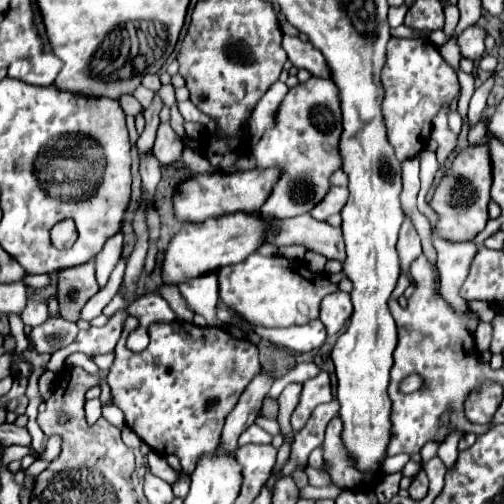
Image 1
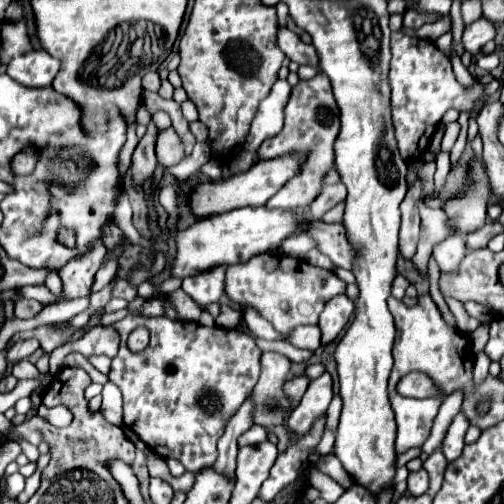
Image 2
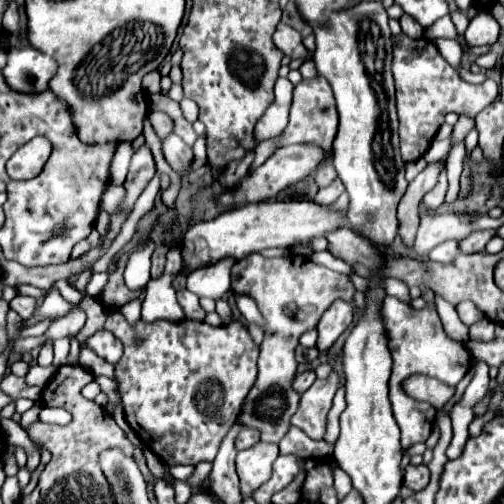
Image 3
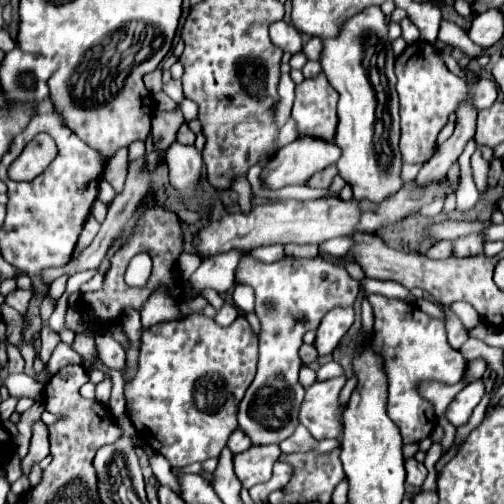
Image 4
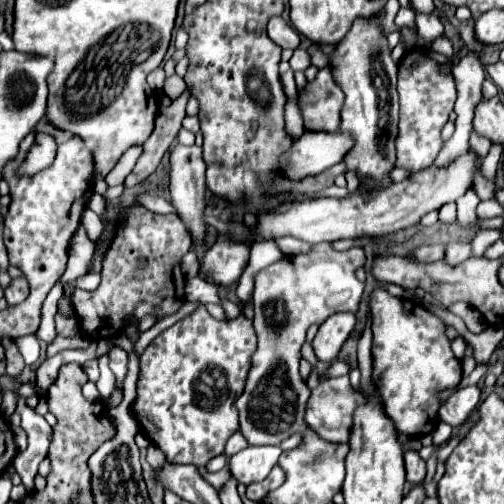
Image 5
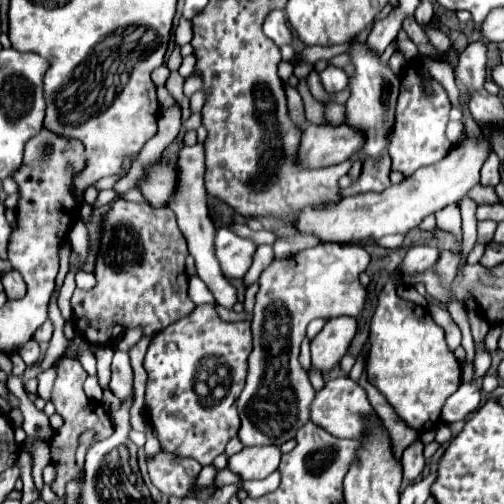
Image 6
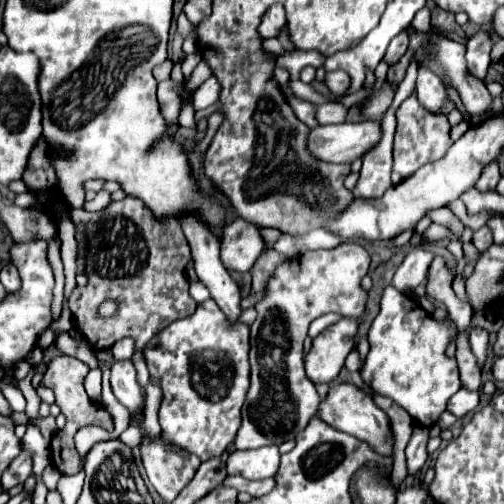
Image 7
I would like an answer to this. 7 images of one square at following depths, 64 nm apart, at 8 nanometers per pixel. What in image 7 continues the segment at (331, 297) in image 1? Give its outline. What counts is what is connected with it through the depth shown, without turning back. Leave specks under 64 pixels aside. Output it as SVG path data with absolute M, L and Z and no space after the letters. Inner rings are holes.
M340 318L312 340L312 350L306 356L306 376L314 384L330 384L344 366L344 358L354 348L358 322L354 318Z

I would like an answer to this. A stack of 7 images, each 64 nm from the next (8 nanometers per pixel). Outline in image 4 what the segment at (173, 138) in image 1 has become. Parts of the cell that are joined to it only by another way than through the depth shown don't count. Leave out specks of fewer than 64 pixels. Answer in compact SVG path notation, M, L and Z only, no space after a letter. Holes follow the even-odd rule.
M172 142L166 150L166 164L170 168L170 184L184 198L194 198L198 194L200 170L204 166L200 152L194 146Z

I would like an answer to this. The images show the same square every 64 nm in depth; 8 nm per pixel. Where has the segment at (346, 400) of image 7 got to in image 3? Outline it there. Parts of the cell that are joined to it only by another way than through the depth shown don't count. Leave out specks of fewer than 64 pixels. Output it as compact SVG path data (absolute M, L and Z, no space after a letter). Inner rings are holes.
M330 374L324 380L316 380L300 398L300 406L292 416L292 426L300 428L312 440L322 440L326 430L326 414L332 406L332 398L338 388L338 376Z

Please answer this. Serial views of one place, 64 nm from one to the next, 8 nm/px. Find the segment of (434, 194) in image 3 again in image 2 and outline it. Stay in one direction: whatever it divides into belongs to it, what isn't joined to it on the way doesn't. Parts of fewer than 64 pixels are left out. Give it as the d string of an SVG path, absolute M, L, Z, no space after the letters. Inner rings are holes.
M438 152L436 164L438 164L438 168L436 168L436 188L440 188L444 184L448 170L450 170L450 152Z

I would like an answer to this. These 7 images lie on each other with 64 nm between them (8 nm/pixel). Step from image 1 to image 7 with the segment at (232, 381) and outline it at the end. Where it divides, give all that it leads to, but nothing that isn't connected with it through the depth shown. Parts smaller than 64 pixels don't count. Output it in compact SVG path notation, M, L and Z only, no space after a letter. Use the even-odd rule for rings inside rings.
M214 300L198 304L196 312L184 320L176 320L158 332L144 348L150 380L158 380L162 388L162 402L158 408L158 422L162 426L162 438L190 454L196 454L202 462L220 456L234 440L240 428L240 408L248 392L248 350L250 330L242 322L230 324Z

